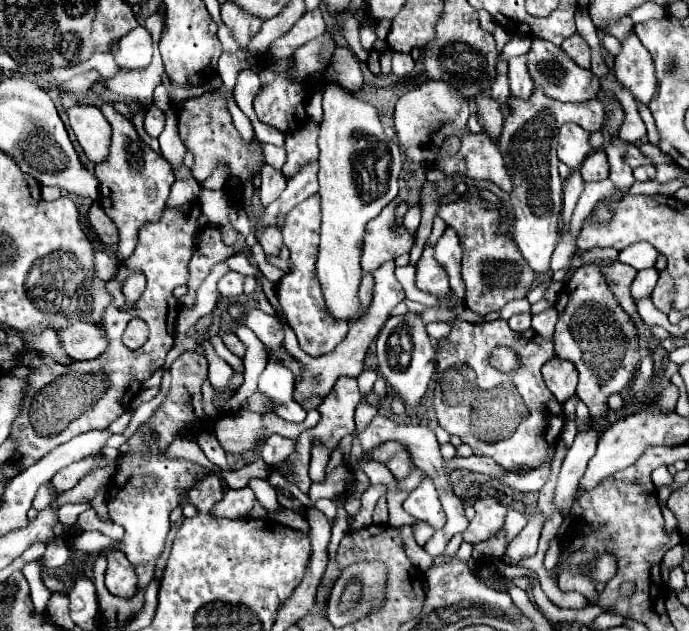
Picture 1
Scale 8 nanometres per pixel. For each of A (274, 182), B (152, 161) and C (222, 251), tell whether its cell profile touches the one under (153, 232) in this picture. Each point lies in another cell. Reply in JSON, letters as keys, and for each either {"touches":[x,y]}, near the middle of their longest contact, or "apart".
{"A":"apart","B":{"touches":[137,233]},"C":{"touches":[190,259]}}

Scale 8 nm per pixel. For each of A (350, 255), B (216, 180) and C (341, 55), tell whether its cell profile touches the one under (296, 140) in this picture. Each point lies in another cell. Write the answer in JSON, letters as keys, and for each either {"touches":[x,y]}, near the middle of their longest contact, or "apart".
{"A":{"touches":[317,140]},"B":"apart","C":"apart"}

